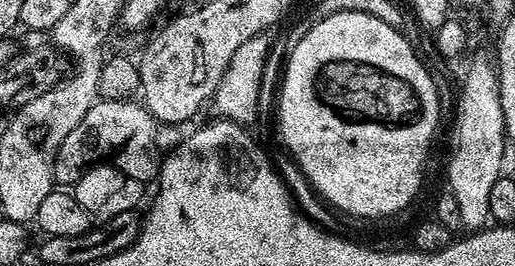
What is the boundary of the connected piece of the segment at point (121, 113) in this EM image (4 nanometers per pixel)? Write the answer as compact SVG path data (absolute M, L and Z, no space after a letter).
M96 100L95 105L89 107L85 119L81 119L81 123L77 123L77 127L73 127L73 131L69 131L69 135L65 135L65 143L61 143L59 153L55 157L56 182L63 187L74 186L85 170L90 169L100 159L106 158L103 157L106 153L111 153L114 149L123 149L126 145L125 172L127 176L135 183L139 183L139 181L154 182L158 178L161 164L159 133L155 128L157 128L155 118L152 117L147 106L138 100Z

